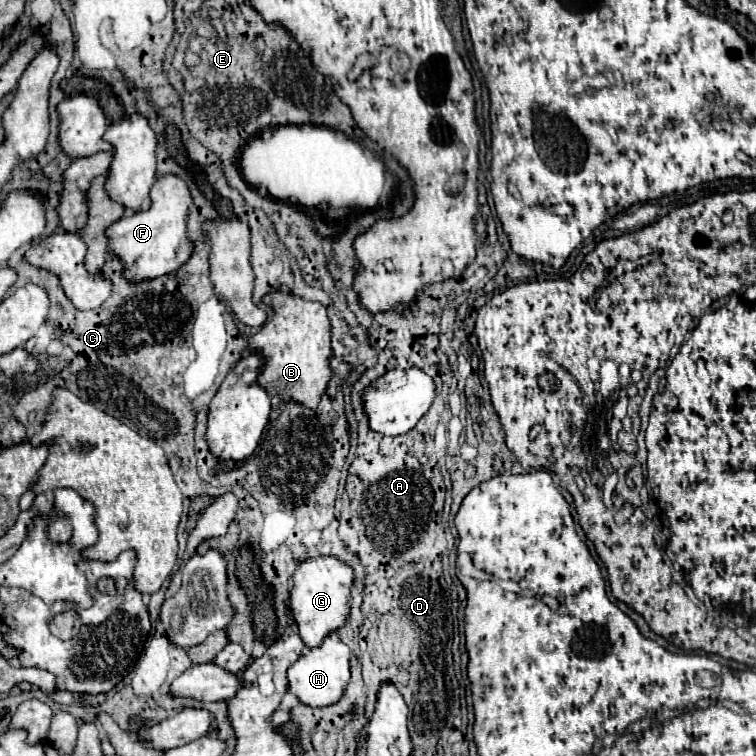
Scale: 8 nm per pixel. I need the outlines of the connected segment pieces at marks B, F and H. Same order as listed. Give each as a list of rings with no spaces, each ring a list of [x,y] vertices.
[[[292,293],[266,295],[264,303],[272,307],[272,317],[248,339],[250,351],[264,359],[264,367],[258,371],[258,385],[266,389],[270,397],[278,395],[280,399],[294,399],[308,409],[316,409],[332,377],[328,367],[332,349],[326,309],[320,303],[304,301]]]
[[[164,175],[156,179],[150,189],[150,209],[140,213],[124,213],[114,225],[106,229],[108,249],[122,261],[122,275],[130,283],[152,281],[180,269],[192,255],[192,241],[186,235],[188,207],[192,205],[188,185],[176,175]]]
[[[328,635],[320,647],[308,649],[288,669],[288,691],[308,707],[326,707],[340,701],[346,683],[350,681],[350,649],[336,635]]]

